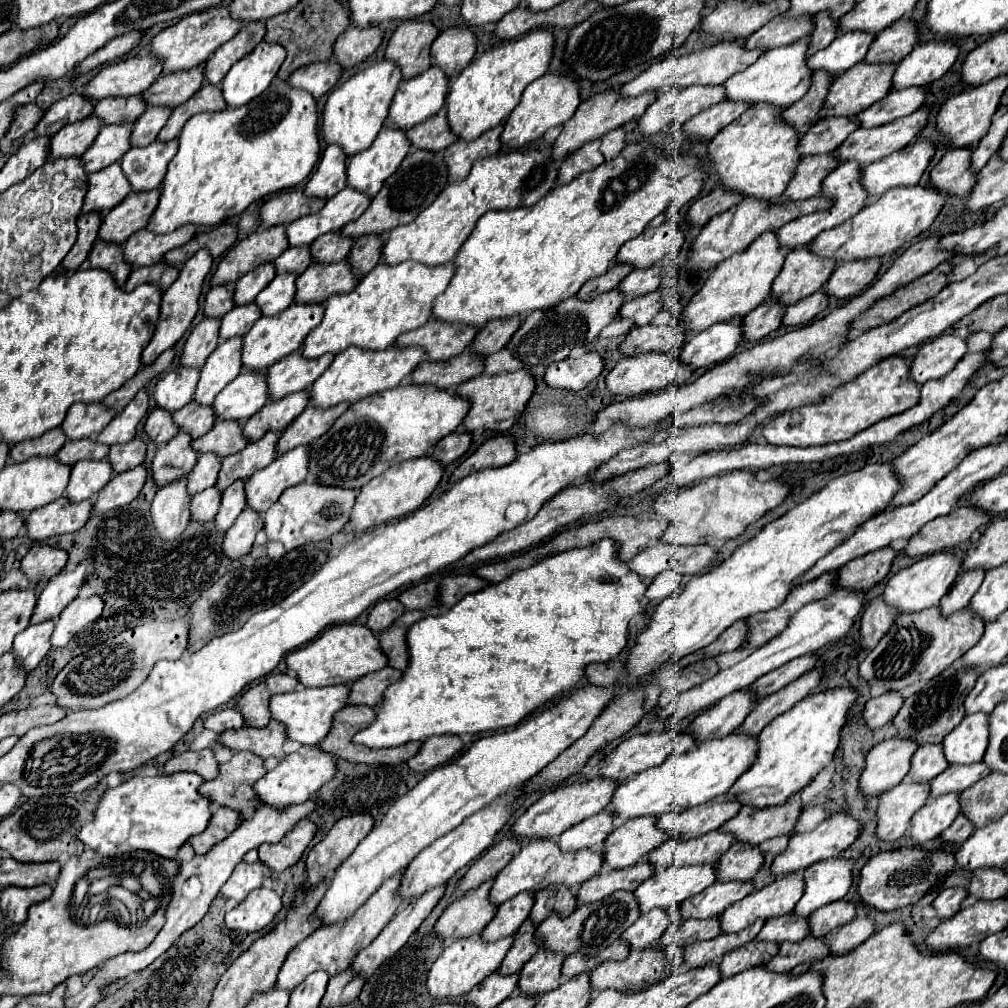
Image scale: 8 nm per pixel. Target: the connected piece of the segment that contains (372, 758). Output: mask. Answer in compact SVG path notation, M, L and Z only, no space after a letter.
M347 705L343 707L339 713L333 715L333 727L331 731L327 733L327 737L319 743L319 749L323 749L325 753L329 755L335 755L335 757L341 757L345 761L351 761L351 763L365 763L365 765L373 765L373 763L387 763L387 765L393 765L393 763L403 763L407 759L411 759L419 747L421 747L421 741L411 741L411 743L405 743L401 747L393 747L393 749L367 749L363 745L355 745L351 743L351 737L361 731L363 727L367 727L371 721L375 719L375 711L371 707L365 707L365 705Z

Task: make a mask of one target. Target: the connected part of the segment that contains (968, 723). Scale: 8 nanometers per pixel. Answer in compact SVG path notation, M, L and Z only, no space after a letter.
M965 715L963 721L943 739L945 757L951 765L969 765L983 759L989 745L989 715Z

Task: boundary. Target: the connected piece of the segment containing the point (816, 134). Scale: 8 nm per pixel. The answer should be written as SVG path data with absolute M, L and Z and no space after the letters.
M857 115L851 117L825 117L817 125L813 125L799 143L799 153L817 155L835 151L861 123Z

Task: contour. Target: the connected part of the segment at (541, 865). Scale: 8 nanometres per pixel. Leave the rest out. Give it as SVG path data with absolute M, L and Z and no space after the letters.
M537 839L527 843L511 861L509 865L495 877L491 889L491 901L495 905L513 899L521 891L539 891L551 883L565 883L567 887L577 887L591 879L595 873L603 869L601 851L599 849L581 849L581 851L561 851L557 841L551 839Z

